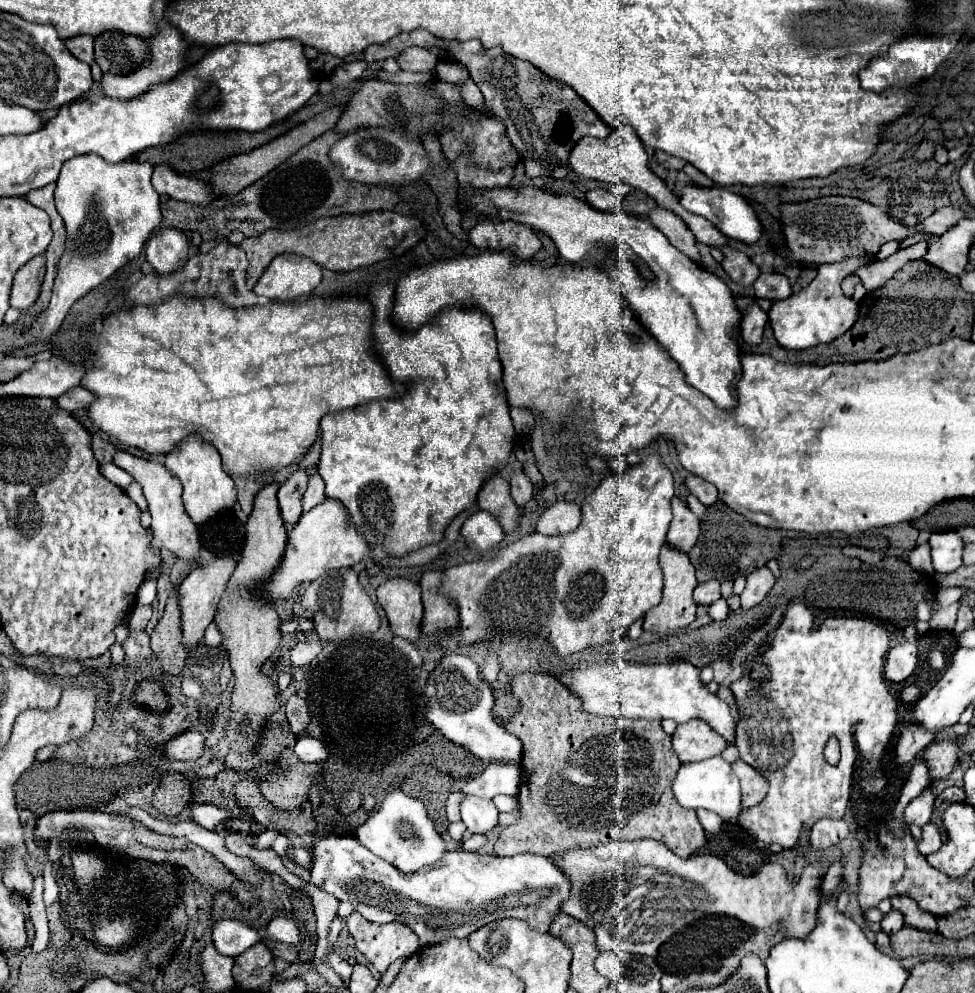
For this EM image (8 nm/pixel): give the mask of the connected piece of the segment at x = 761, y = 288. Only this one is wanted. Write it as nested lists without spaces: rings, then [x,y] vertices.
[[[760,274],[754,282],[756,298],[768,300],[786,300],[792,294],[788,278],[784,274]]]

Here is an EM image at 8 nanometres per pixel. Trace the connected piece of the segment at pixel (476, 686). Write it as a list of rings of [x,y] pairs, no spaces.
[[[462,654],[444,656],[440,666],[430,674],[424,688],[430,710],[428,720],[454,744],[468,748],[482,760],[518,760],[522,756],[520,738],[512,736],[502,724],[492,718],[492,688],[482,678],[474,660]]]

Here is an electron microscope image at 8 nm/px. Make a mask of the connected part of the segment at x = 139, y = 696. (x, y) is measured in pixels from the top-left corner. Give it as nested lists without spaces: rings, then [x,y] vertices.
[[[144,680],[138,684],[138,688],[134,692],[134,700],[136,700],[136,704],[148,706],[150,710],[156,710],[156,712],[164,712],[164,708],[168,706],[168,700],[166,700],[160,684],[150,682],[150,680]]]

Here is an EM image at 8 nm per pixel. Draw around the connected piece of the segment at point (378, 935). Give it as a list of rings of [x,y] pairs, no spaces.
[[[352,912],[346,918],[346,924],[356,948],[374,964],[380,974],[384,974],[394,960],[418,952],[416,934],[400,922],[374,924],[362,918],[358,912]]]

